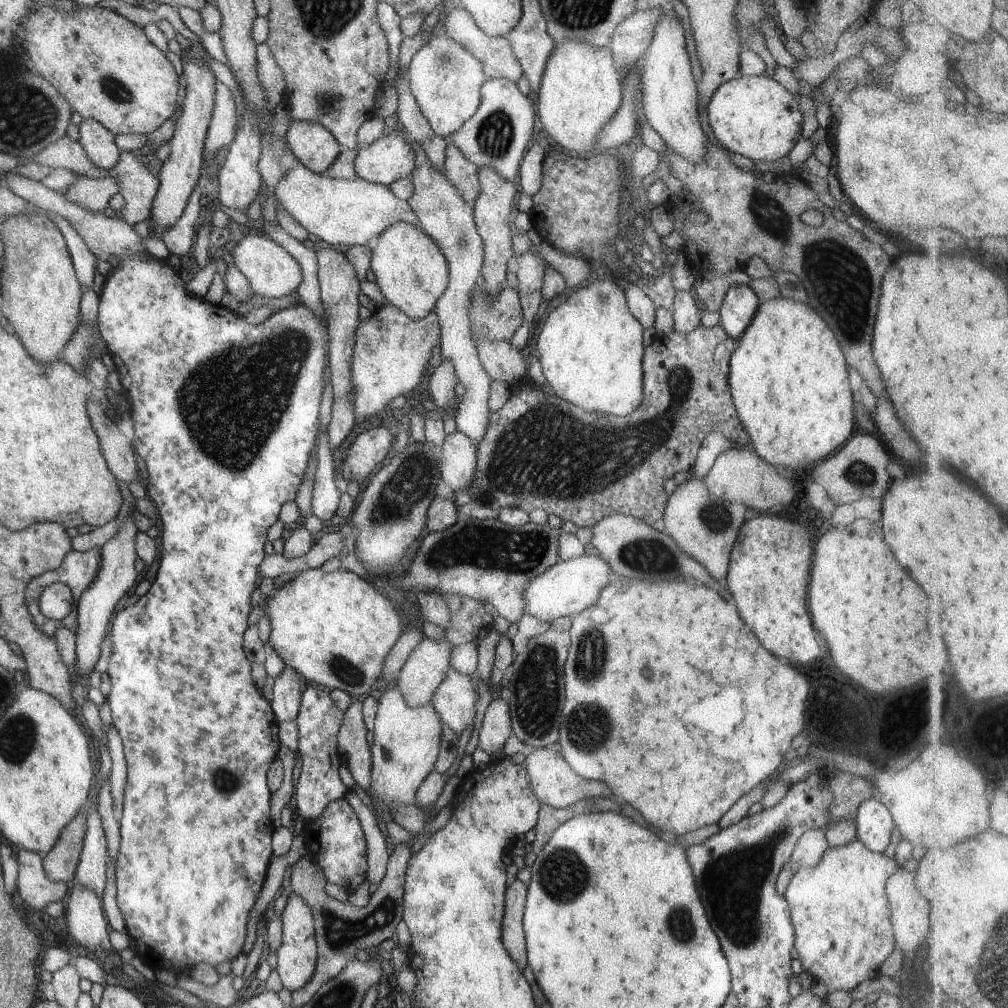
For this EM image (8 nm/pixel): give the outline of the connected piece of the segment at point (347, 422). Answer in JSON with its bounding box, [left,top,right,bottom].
[316,248,359,450]

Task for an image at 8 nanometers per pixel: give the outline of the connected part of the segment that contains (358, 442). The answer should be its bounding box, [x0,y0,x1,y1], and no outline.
[341,425,394,484]

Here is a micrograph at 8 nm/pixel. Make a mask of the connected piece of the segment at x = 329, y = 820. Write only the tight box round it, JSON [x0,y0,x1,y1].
[308,799,367,894]

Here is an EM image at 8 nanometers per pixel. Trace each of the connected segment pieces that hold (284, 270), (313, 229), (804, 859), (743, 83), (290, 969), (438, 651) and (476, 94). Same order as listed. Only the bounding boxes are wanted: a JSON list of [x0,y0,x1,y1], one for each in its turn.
[[231,234,301,298],[273,163,420,246],[789,829,828,868],[706,74,803,162],[276,894,316,991],[395,637,453,708],[406,35,488,139]]

